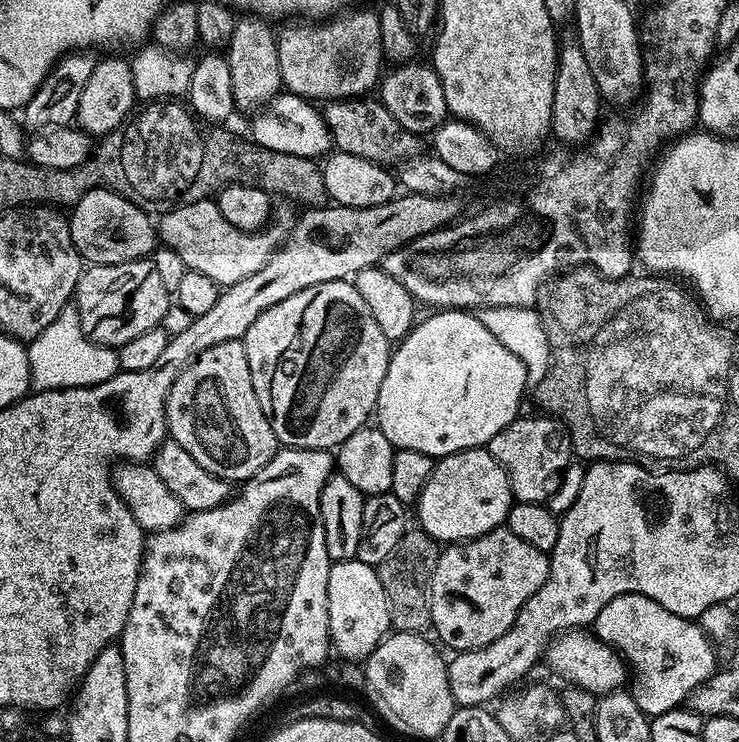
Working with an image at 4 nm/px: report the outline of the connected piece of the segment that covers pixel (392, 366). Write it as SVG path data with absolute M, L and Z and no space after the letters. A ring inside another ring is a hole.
M436 310L431 314L413 324L407 336L391 349L386 378L382 378L382 390L378 390L374 420L382 434L390 438L393 448L418 450L439 458L467 448L483 448L498 430L510 426L521 415L520 399L529 382L526 366L482 326L479 315L468 310Z

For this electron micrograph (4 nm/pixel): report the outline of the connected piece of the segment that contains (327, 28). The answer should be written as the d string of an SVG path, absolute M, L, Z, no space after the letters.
M358 8L319 22L292 22L300 24L279 29L276 45L280 82L287 91L305 100L327 102L364 98L379 85L386 64L380 18L375 11Z

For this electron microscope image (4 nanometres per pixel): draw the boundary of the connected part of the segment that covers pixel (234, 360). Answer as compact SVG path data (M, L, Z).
M231 340L210 346L192 363L178 374L174 386L170 386L170 394L166 402L166 422L168 436L205 468L210 474L229 482L249 480L278 450L278 441L262 406L258 402L258 394L254 394L254 382L250 378L250 362L246 362L246 350L243 340Z

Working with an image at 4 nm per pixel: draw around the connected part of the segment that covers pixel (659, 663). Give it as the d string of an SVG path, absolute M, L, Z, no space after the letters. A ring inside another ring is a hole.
M627 592L610 598L610 602L606 602L602 610L598 610L598 618L590 628L602 643L608 644L624 657L630 669L630 691L634 702L638 702L640 709L649 718L666 714L671 708L681 707L691 692L710 679L718 668L718 653L695 619L670 614L666 606L658 606L654 598L646 598L642 594Z

